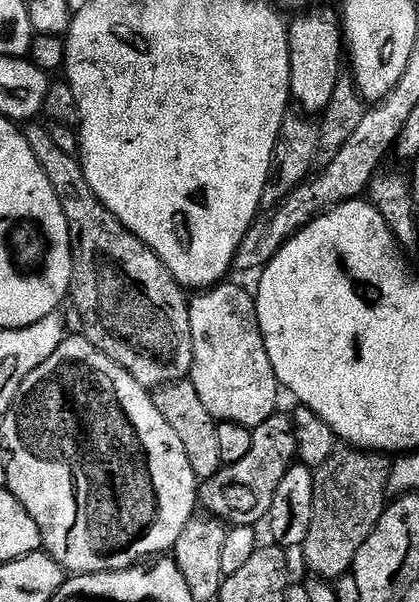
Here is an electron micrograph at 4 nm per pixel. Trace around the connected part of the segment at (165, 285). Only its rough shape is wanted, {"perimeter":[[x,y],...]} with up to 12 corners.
{"perimeter":[[25,125],[70,227],[81,335],[147,390],[192,370],[190,300]]}

